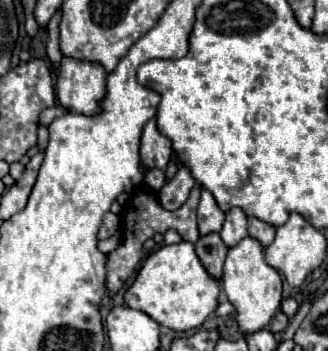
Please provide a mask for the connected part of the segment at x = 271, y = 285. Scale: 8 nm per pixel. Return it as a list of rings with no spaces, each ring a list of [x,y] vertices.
[[[247,235],[243,241],[239,241],[239,245],[227,251],[223,267],[223,291],[235,305],[237,323],[247,335],[263,329],[271,321],[271,317],[279,311],[281,305],[281,275],[275,267],[267,265],[263,251],[265,251],[263,245],[259,245],[255,237]]]

